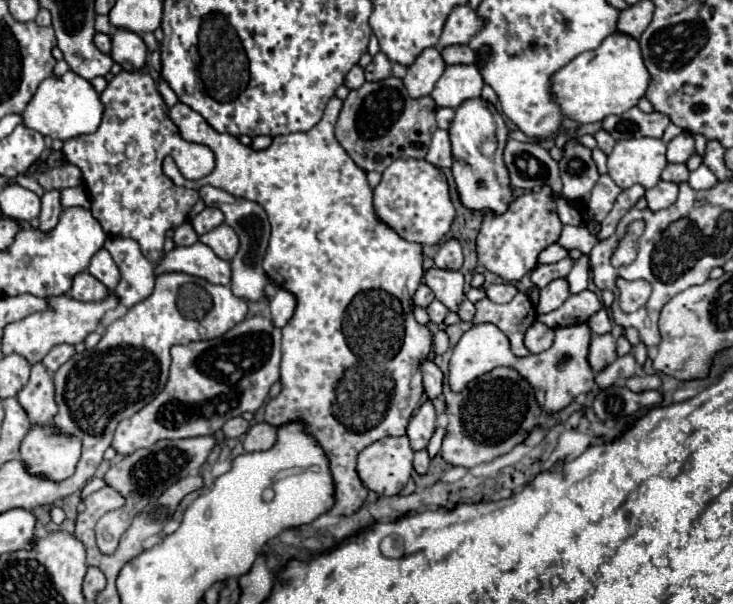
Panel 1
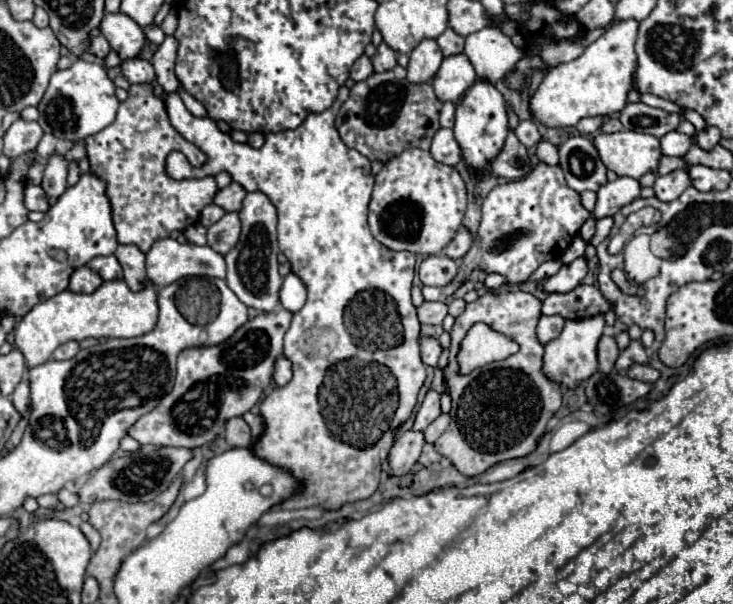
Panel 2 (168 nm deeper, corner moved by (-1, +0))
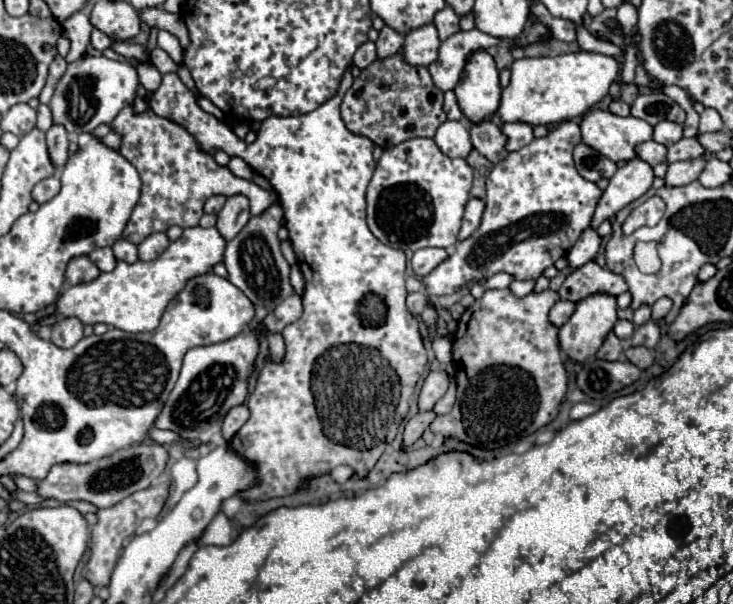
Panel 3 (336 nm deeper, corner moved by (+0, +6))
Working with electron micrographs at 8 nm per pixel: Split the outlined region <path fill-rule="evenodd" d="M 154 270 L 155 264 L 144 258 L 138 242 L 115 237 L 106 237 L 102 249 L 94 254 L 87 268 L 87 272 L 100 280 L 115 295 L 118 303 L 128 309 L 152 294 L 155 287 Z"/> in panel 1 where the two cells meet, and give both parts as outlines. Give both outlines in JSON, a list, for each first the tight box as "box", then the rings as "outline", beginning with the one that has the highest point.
[{"box":[103,237,155,309],"outline":[[[106,237],[103,248],[120,269],[120,282],[112,291],[118,303],[130,309],[148,298],[155,287],[155,264],[144,258],[138,242],[130,238]]]},{"box":[87,247,120,292],"outline":[[[103,247],[90,260],[87,272],[100,280],[111,292],[114,291],[120,282],[120,269],[118,269],[118,265],[114,262],[108,250],[105,250]]]}]

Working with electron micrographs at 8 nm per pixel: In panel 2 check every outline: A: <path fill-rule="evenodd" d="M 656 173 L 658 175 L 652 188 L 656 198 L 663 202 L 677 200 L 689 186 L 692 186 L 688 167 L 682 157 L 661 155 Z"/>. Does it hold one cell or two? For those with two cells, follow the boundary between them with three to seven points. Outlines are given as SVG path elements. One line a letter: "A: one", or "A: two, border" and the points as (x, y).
A: two, border (687, 170), (679, 168), (669, 173), (658, 175)

